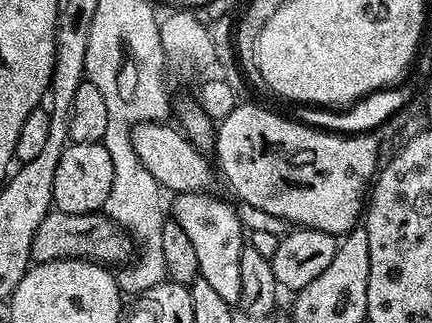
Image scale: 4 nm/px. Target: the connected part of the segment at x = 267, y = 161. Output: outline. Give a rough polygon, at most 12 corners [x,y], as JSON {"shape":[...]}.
{"shape":[[260,105],[219,122],[215,164],[289,226],[361,224],[372,135],[307,129]]}

